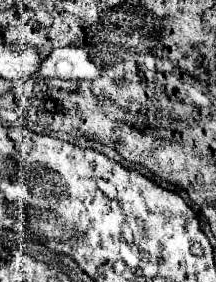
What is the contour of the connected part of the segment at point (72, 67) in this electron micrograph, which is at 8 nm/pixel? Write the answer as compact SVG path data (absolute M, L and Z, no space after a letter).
M58 47L42 63L42 71L36 79L58 77L58 79L98 79L104 67L98 67L90 53L82 47Z

